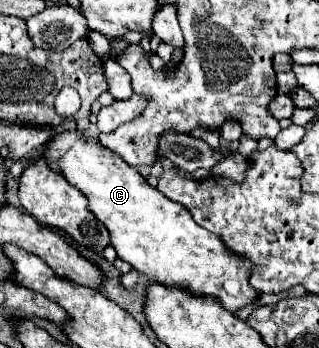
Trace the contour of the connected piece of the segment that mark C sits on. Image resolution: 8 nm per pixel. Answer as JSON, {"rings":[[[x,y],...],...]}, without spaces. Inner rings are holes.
{"rings":[[[67,130],[57,134],[49,142],[45,150],[45,158],[53,170],[61,172],[75,188],[79,188],[89,198],[89,210],[107,226],[111,244],[115,246],[117,256],[129,262],[137,272],[145,274],[153,284],[187,290],[193,296],[211,296],[219,300],[219,304],[229,312],[237,312],[239,308],[245,308],[257,302],[259,292],[255,292],[255,288],[249,284],[255,264],[251,264],[247,256],[229,252],[229,248],[223,246],[223,240],[219,236],[215,236],[213,232],[207,232],[205,228],[193,222],[187,208],[159,194],[157,188],[153,188],[133,166],[127,166],[123,160],[119,160],[119,156],[115,156],[111,150],[103,148],[95,140],[83,140],[83,136],[79,136],[75,130],[73,132]]]}

